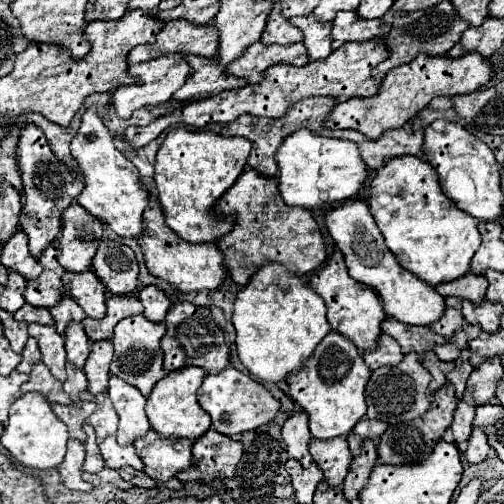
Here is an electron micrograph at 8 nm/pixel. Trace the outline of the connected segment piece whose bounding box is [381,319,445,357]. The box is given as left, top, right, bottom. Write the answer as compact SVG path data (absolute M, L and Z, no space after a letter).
M385 319L381 323L381 331L389 333L401 345L403 353L415 351L421 357L423 357L425 349L433 349L435 345L445 343L445 337L433 333L429 327L411 327L411 325L403 325L395 319Z

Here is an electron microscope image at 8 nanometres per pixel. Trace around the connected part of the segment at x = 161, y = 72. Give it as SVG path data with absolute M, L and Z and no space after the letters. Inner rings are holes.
M181 53L161 55L161 57L157 57L157 59L131 65L131 67L129 67L129 73L135 75L135 77L141 77L143 83L141 83L141 85L125 85L125 87L119 87L119 89L113 93L113 103L115 103L117 115L119 115L121 119L129 119L129 117L133 115L133 111L139 109L139 107L159 105L159 103L169 101L171 95L185 83L189 71L191 71L191 67L189 67L189 63L185 61L185 57L183 57Z

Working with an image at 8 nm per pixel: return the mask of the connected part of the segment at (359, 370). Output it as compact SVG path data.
M329 331L327 337L317 345L315 353L303 363L303 367L295 373L291 373L285 383L289 385L289 395L293 401L297 401L303 411L309 415L309 431L317 439L333 439L333 437L347 437L347 433L355 427L357 421L365 417L365 385L371 377L369 367L365 365L359 349L341 333Z

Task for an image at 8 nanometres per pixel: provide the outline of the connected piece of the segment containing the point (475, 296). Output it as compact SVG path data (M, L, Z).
M465 273L463 277L459 277L459 281L449 281L449 283L439 283L437 293L443 297L461 297L461 299L469 299L469 301L481 301L485 299L485 291L487 291L487 279L483 275L473 275L473 273Z

